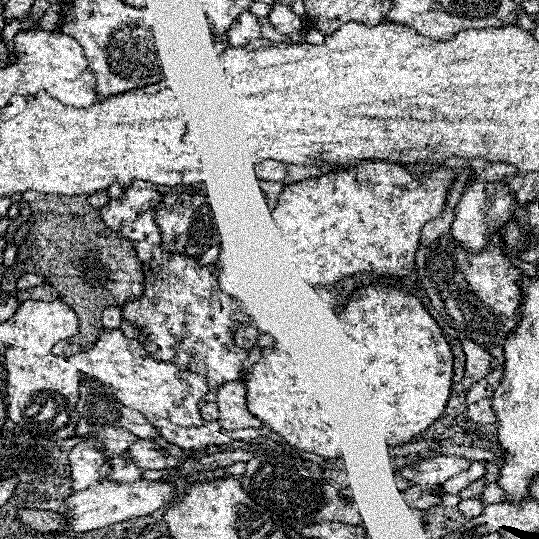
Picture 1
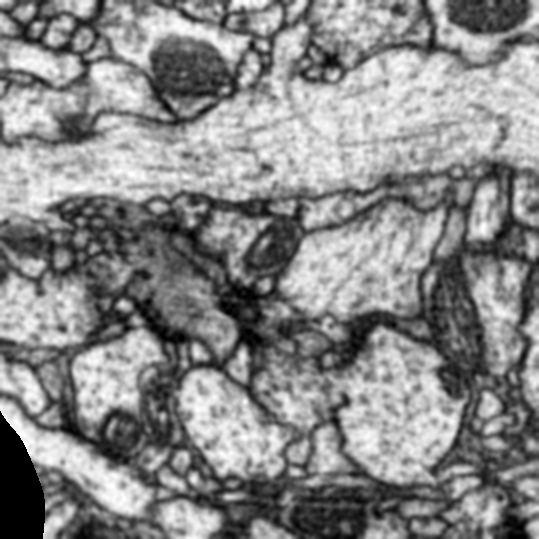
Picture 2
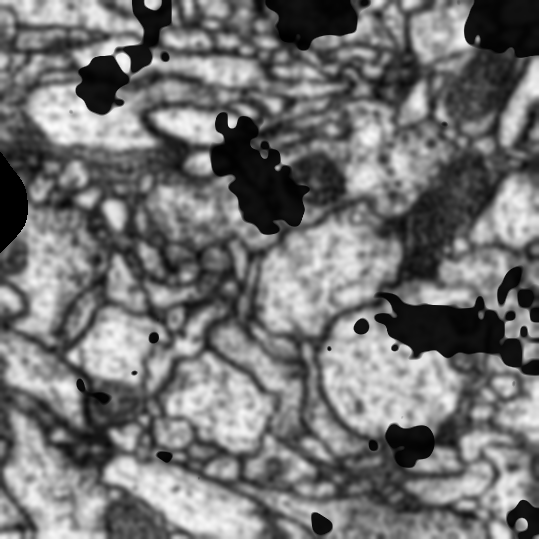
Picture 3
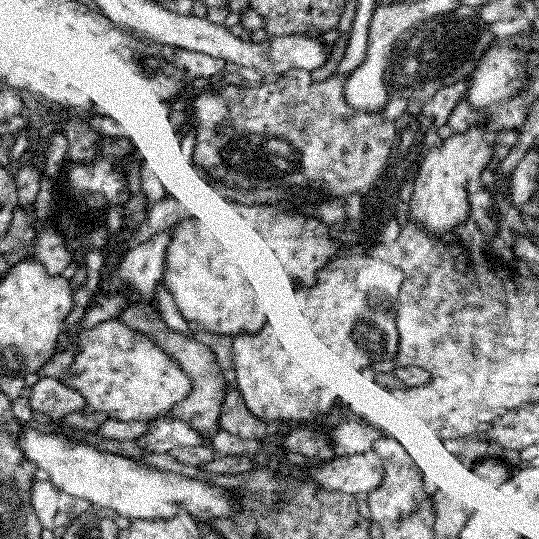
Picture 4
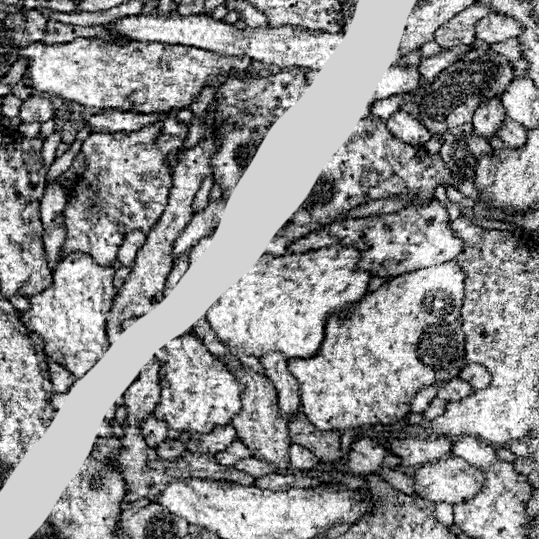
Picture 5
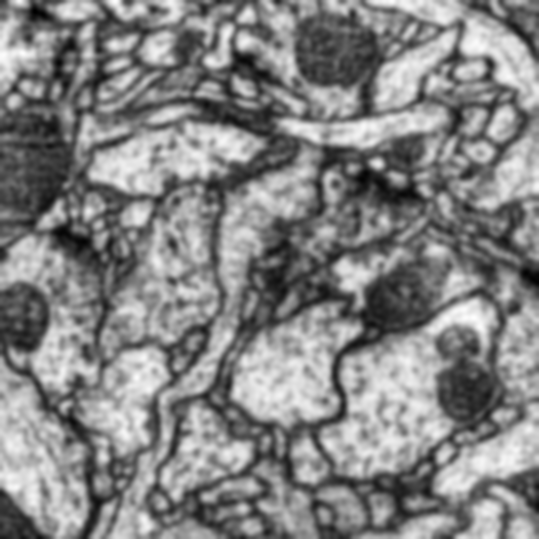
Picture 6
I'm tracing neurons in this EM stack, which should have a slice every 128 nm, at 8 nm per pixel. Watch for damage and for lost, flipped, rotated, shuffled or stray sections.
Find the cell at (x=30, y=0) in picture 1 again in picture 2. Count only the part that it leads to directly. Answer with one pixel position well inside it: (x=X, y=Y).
(x=59, y=34)

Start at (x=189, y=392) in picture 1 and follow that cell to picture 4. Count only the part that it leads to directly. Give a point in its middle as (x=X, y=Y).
(x=128, y=379)

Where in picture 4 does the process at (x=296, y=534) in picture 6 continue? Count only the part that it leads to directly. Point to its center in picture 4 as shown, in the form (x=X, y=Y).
(x=202, y=405)

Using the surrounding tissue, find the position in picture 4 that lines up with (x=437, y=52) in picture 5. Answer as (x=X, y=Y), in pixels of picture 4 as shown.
(x=396, y=16)

